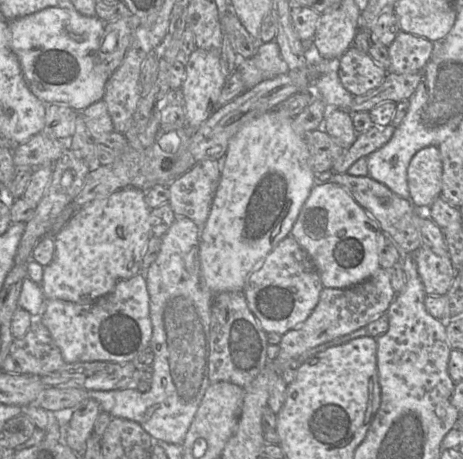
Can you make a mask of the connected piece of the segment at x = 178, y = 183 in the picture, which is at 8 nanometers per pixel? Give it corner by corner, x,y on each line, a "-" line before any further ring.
203,159
168,184
169,205
177,216
185,216
201,229
219,185
222,159

